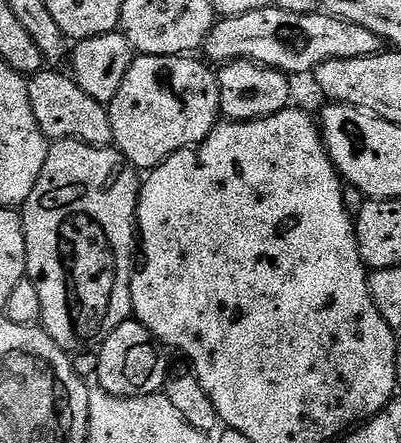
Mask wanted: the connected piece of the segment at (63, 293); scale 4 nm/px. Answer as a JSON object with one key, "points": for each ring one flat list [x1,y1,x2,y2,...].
{"points":[[58,139,49,146,46,165,42,165,42,177,38,177,38,185,34,185,34,193,30,193,30,197,24,202,22,208,24,236,26,237,26,265,28,266,26,278,38,288,38,297,42,301,40,323,44,332,66,352,95,352,132,315,132,272,134,270,134,248,138,243,136,207,140,204,141,186,142,179,137,168,126,165,123,153,116,150,115,146,92,147,90,144,80,143,76,139]]}

